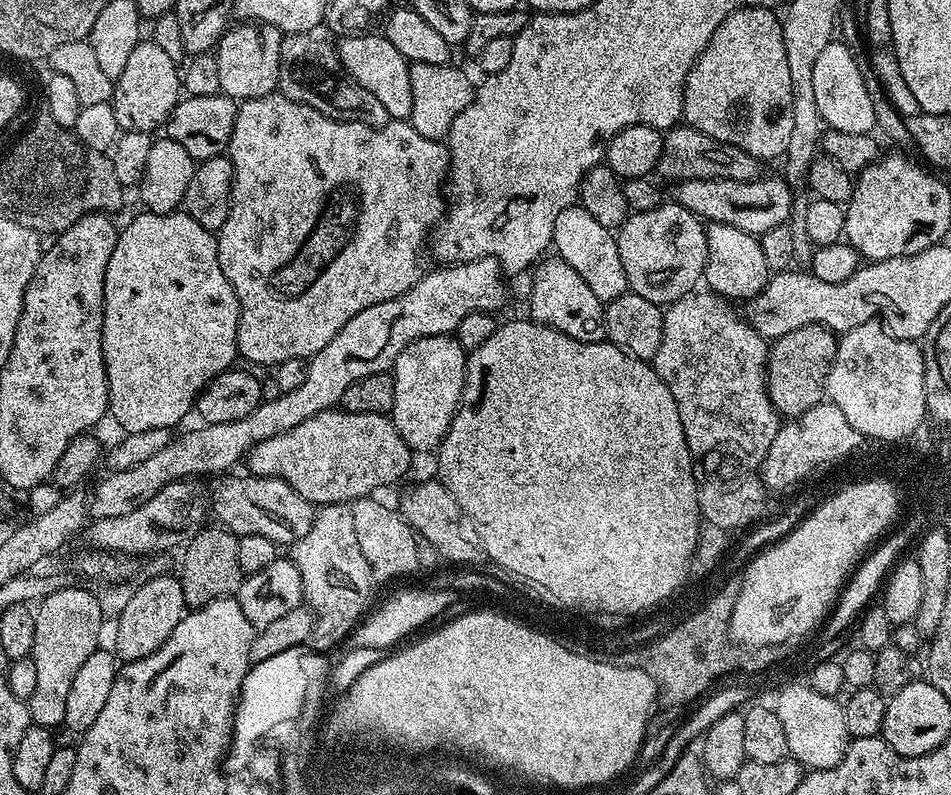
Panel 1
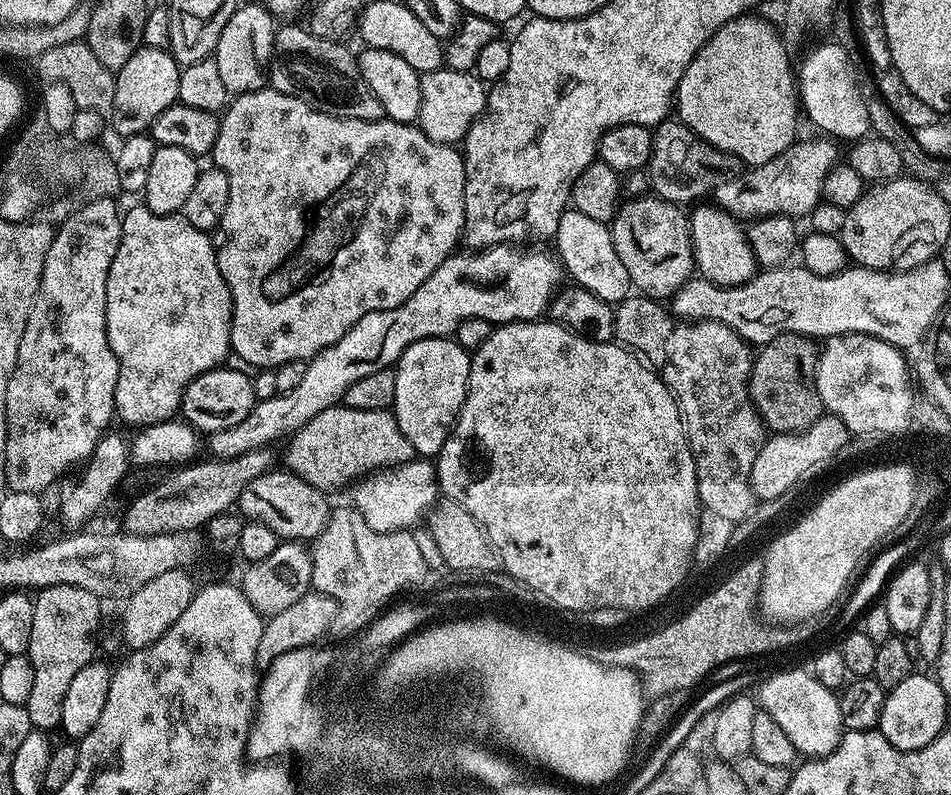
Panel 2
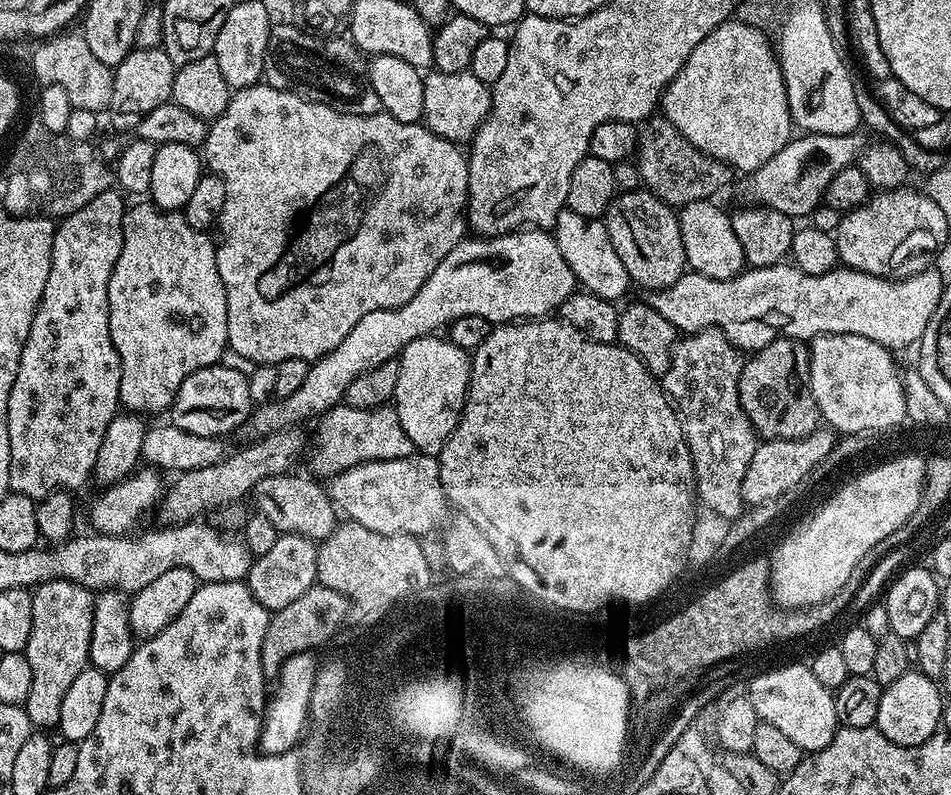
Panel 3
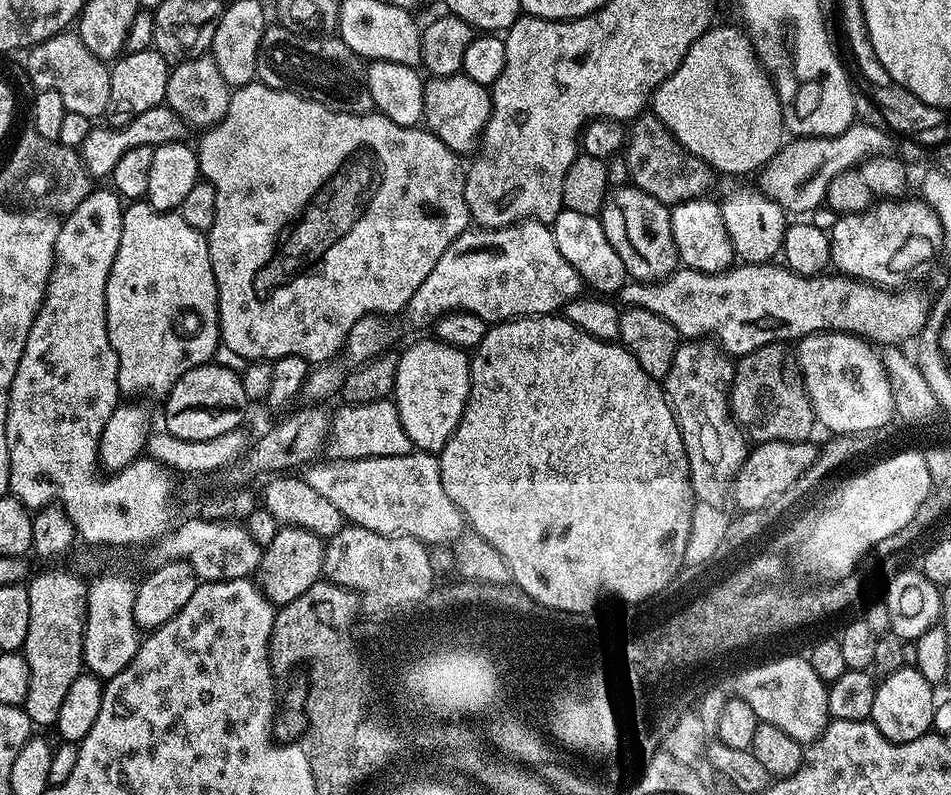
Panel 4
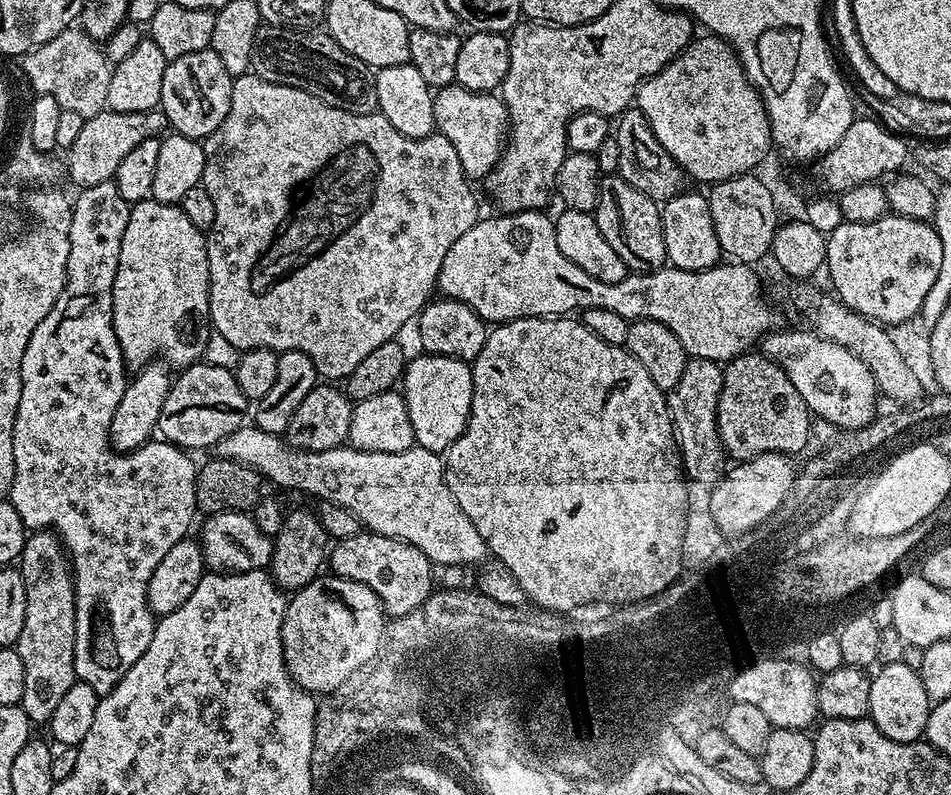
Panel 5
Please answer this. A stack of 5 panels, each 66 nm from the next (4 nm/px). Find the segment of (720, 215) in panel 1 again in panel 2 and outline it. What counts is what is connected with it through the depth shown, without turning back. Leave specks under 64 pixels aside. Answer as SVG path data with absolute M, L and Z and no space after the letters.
M831 139L806 140L791 144L778 158L770 158L770 162L749 167L741 172L738 178L723 180L714 191L714 200L723 212L729 212L741 222L761 220L764 216L790 216L793 218L807 217L814 211L816 205L821 203L822 182L826 174L838 162L836 148Z

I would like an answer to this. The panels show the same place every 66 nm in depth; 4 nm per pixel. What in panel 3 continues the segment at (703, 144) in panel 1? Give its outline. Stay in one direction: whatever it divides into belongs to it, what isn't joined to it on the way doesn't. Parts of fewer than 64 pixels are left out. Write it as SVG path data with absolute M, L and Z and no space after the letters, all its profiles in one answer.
M653 114L643 121L638 132L634 162L640 171L641 185L664 204L683 206L699 200L712 200L728 180L728 165L707 156L688 141L663 115Z

